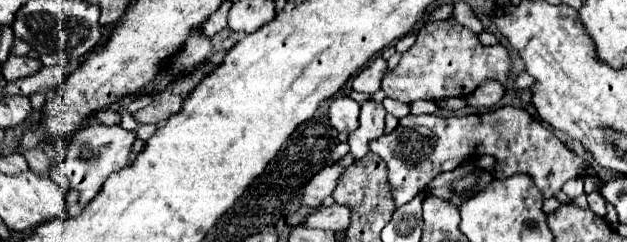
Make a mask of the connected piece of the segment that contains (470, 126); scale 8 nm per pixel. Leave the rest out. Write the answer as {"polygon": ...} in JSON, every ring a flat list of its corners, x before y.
{"polygon":[[502,106,498,110,468,114,462,118,408,114,398,120,392,134,384,134,382,138,370,142,370,152,378,154,388,166,388,182,392,186,396,206,410,202,438,174,454,170,464,158,476,158,482,154,496,158,498,176,504,180,518,172,530,174,544,198,552,198,556,192,560,192,564,182,582,178,584,170,588,168,588,164,568,150,548,128,544,128,524,108,514,106]]}

